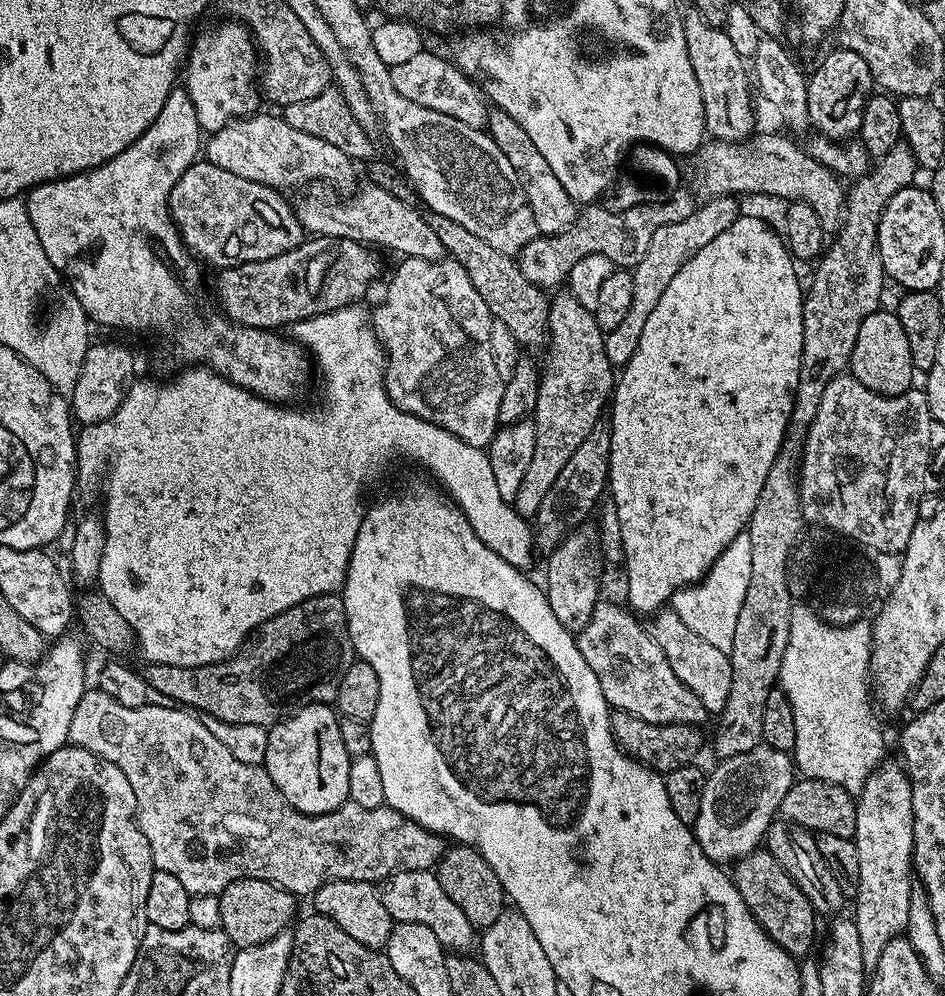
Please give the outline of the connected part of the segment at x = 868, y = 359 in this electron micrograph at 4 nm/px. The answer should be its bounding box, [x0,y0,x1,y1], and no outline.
[848,310,913,396]

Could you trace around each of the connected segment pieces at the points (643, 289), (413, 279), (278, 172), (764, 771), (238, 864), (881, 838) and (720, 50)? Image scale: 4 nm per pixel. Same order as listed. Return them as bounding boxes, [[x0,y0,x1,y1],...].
[[604,196,738,366],[370,256,504,449],[206,114,353,190],[694,742,794,866],[68,690,446,898],[853,760,914,970],[683,6,753,142]]

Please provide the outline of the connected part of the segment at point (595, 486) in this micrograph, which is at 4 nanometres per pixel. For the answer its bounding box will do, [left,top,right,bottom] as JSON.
[534,418,612,553]

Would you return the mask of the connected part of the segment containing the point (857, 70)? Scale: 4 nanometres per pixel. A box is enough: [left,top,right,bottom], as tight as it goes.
[807,48,874,142]

